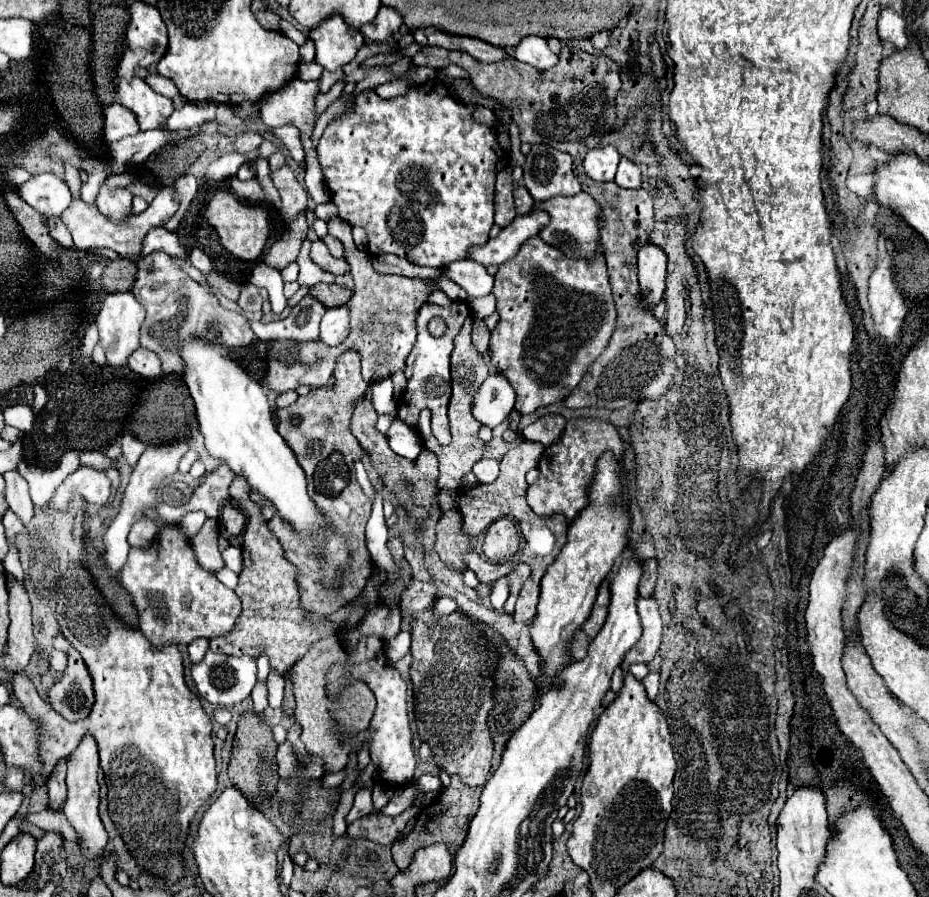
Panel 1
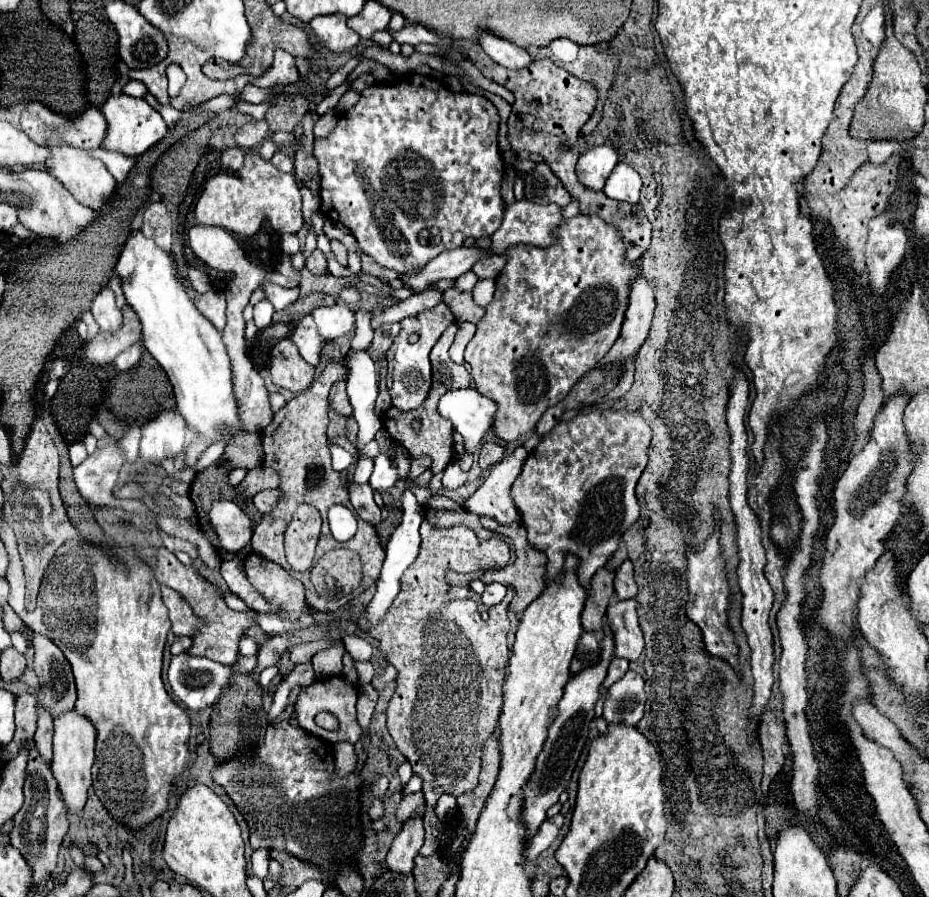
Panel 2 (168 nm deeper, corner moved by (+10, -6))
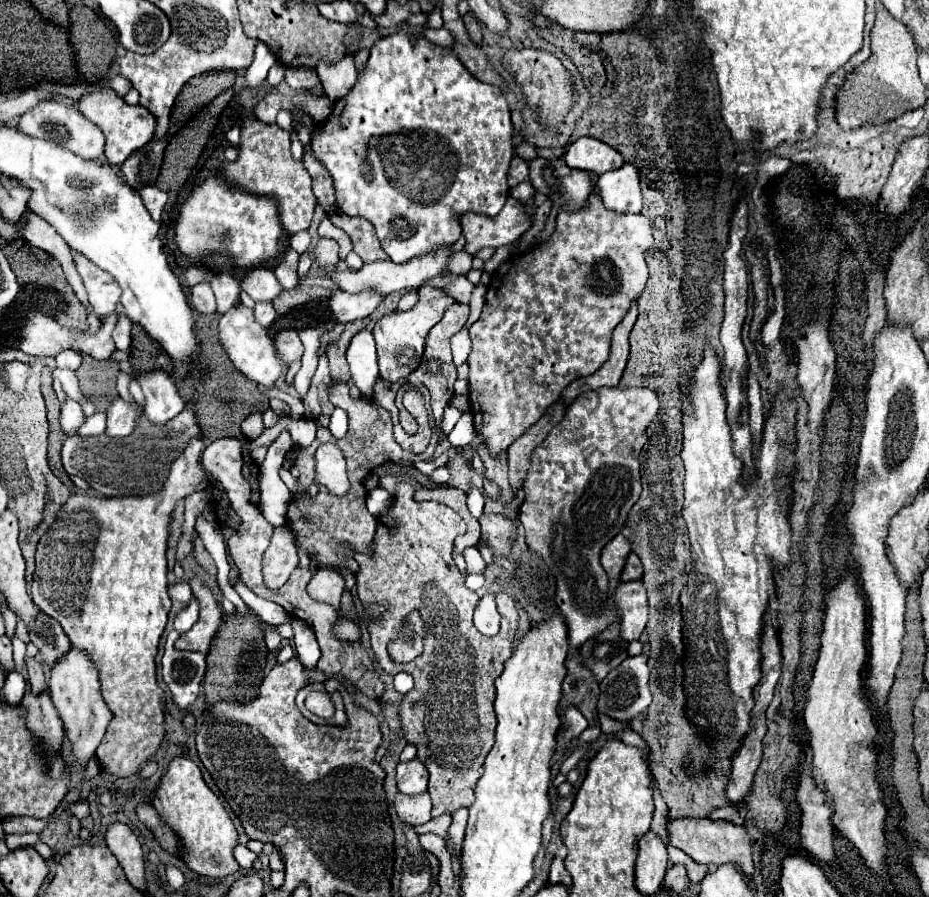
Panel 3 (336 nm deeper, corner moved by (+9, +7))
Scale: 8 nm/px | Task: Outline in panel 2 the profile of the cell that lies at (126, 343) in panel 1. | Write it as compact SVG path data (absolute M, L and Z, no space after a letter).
M105 286L93 298L89 310L91 310L91 314L97 320L97 324L99 324L101 330L105 330L105 332L119 330L119 326L123 322L123 314L121 314L121 310L115 304L115 292L109 286Z

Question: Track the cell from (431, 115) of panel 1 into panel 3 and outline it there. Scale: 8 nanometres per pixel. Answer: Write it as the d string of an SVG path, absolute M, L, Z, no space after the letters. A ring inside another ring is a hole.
M396 31L388 37L378 39L372 49L370 49L370 59L368 59L368 69L358 77L356 85L350 89L350 93L338 103L334 103L334 109L330 117L322 125L322 133L314 135L312 141L316 157L322 161L330 177L334 179L334 189L336 189L336 207L350 215L350 217L362 217L370 221L376 229L376 235L380 239L382 249L388 253L388 257L394 263L406 263L416 255L428 253L440 245L452 245L460 237L460 217L468 211L472 213L482 213L482 215L498 215L500 209L504 207L504 201L508 197L508 165L512 159L512 123L510 123L510 109L508 103L502 95L502 89L498 85L486 85L480 83L476 77L472 77L466 67L458 61L454 51L440 49L432 43L428 43L422 33L416 31ZM408 35L418 35L416 43L408 39Z

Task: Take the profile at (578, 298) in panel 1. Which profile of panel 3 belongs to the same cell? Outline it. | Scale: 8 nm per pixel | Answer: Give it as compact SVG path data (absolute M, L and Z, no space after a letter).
M592 193L588 197L584 209L578 209L578 211L560 211L558 213L558 217L556 217L556 229L552 233L552 247L550 247L550 239L546 239L544 243L538 243L538 245L534 245L532 249L528 249L524 253L512 255L508 261L504 261L492 273L482 315L470 327L472 353L468 357L468 365L470 365L470 377L468 377L468 381L470 381L470 405L472 405L472 413L474 413L474 425L476 425L478 435L484 437L484 441L488 445L488 451L492 455L504 453L530 425L534 425L542 417L542 413L560 397L560 393L564 391L564 387L568 387L578 377L592 375L608 359L610 335L612 335L614 327L622 321L622 317L626 315L630 303L634 299L638 299L640 293L646 287L646 281L648 281L646 251L654 243L652 229L654 229L654 225L644 215L632 215L632 213L630 215L620 215L620 213L612 213L610 209L604 209L604 201L600 201L600 195L598 193Z

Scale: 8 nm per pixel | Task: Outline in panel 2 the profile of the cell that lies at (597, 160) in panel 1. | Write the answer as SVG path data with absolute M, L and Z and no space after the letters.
M593 146L577 160L577 178L591 190L603 190L605 180L617 166L617 152L611 146Z

